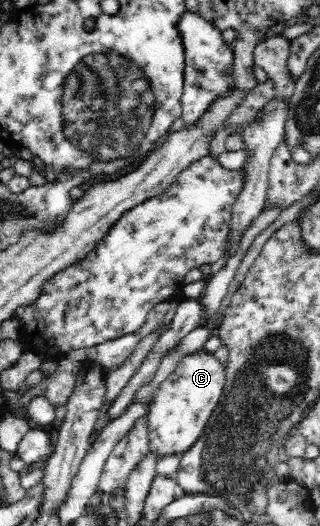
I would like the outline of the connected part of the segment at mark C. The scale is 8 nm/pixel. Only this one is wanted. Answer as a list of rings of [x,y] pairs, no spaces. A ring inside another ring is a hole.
[[[202,350],[180,360],[176,370],[155,390],[146,416],[150,452],[157,460],[168,454],[184,455],[197,443],[220,402],[225,384],[225,366],[212,353]]]

